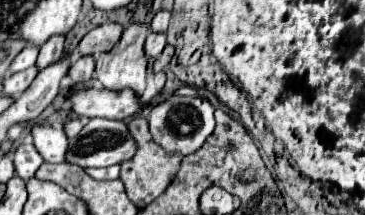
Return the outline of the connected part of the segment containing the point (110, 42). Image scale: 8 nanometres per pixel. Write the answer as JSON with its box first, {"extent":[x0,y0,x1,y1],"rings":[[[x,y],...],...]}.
{"extent":[78,23,122,55],"rings":[[[104,23],[96,29],[92,29],[78,45],[80,55],[100,55],[104,51],[110,51],[122,35],[122,25],[118,23]]]}

